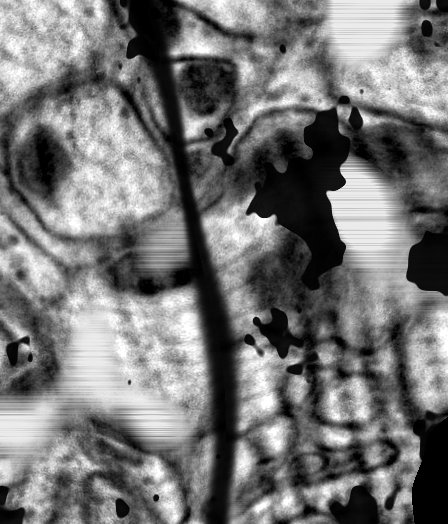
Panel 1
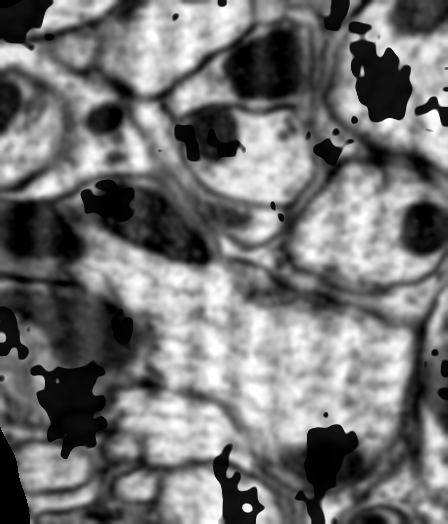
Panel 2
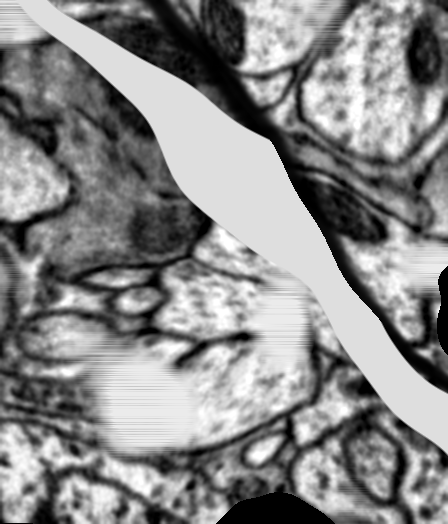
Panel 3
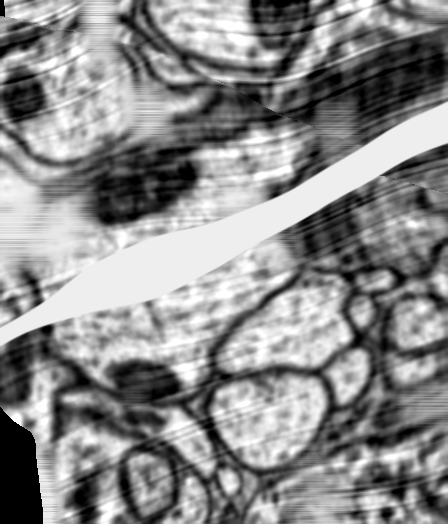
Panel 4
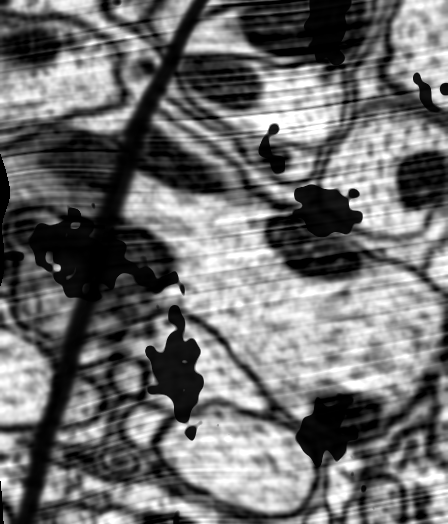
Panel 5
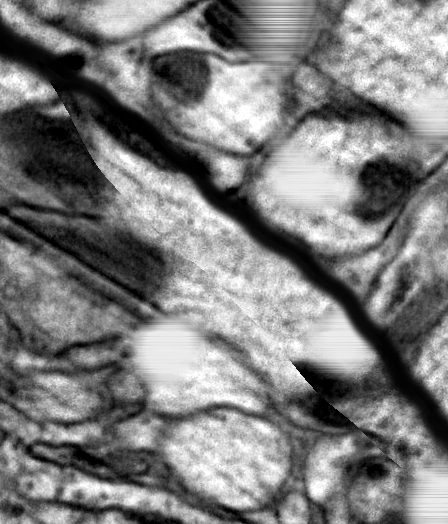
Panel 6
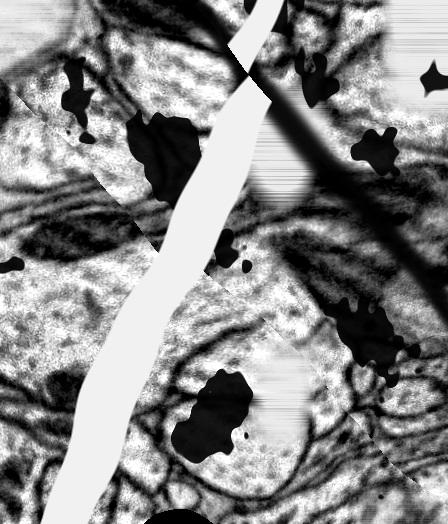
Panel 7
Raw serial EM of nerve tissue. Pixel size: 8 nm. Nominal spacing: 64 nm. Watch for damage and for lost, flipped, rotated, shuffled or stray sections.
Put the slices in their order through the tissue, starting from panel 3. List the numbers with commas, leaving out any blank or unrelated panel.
3, 7, 4, 1, 5, 6, 2

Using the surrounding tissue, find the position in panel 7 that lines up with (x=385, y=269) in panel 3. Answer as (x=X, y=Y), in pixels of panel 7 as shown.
(x=4, y=288)

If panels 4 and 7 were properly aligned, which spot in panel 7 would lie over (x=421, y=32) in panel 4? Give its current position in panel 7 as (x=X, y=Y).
(x=419, y=161)

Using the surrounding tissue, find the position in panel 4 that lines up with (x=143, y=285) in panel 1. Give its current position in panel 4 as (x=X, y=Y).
(x=130, y=210)

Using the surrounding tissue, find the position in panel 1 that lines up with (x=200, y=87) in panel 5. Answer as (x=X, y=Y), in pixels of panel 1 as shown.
(x=224, y=92)

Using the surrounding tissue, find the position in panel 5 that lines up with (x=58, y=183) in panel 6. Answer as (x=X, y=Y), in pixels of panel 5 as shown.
(x=69, y=187)

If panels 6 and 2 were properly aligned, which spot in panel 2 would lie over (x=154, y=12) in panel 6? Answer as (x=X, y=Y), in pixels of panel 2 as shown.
(x=179, y=70)

